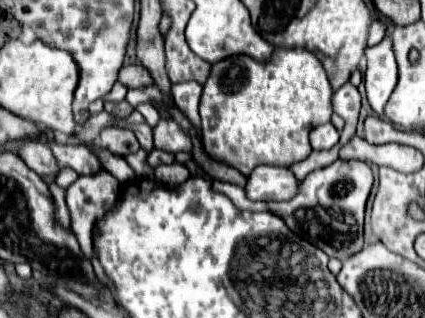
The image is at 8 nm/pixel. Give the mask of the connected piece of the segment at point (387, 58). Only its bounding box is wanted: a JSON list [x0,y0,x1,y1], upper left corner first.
[364,36,398,114]

